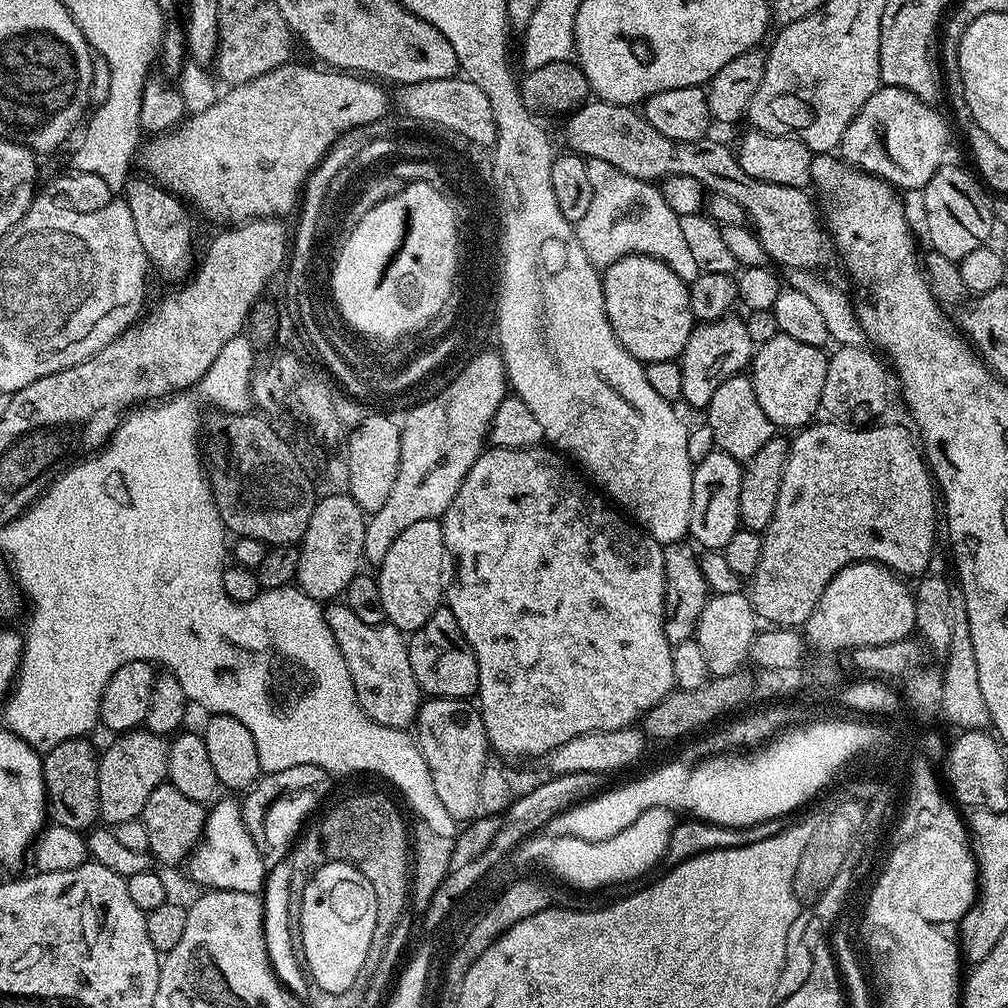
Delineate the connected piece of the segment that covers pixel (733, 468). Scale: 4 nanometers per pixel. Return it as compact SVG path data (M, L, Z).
M713 450L710 454L706 454L706 458L702 458L702 462L694 465L688 536L701 549L723 550L726 542L730 542L730 538L734 538L734 534L742 526L738 498L742 491L743 473L741 461L730 458L730 454L719 450Z

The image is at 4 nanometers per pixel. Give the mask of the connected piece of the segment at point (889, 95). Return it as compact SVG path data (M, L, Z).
M881 86L880 89L868 99L866 106L862 106L862 110L858 110L858 114L852 119L850 126L846 126L846 134L842 134L842 142L838 149L839 159L843 161L845 165L851 166L853 169L859 170L869 177L875 178L875 176L881 176L879 179L885 184L892 185L893 189L901 190L900 188L916 188L916 190L922 190L930 182L930 178L933 174L942 167L946 160L944 151L948 148L948 124L935 112L936 110L937 109L933 107L933 105L926 103L922 98L910 94L910 90Z

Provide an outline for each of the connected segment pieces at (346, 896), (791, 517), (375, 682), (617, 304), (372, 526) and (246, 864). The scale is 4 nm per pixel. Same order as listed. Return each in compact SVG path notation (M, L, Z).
M337 860L321 863L302 894L302 941L310 980L322 990L352 992L377 922L374 886L366 882L364 875Z
M813 422L799 429L793 435L796 437L791 437L786 470L782 474L782 486L778 490L778 506L774 510L774 518L762 533L764 537L762 558L758 562L758 570L750 577L750 584L752 584L750 599L756 615L761 621L769 620L769 625L772 626L796 630L807 624L810 614L820 604L820 599L828 583L848 564L863 564L865 562L880 564L884 568L891 568L901 577L916 576L915 578L920 578L929 571L928 563L931 562L932 551L936 548L938 492L934 487L932 473L925 461L921 445L914 439L913 433L911 431L908 433L900 424L884 424L885 422L877 423L875 426L845 426L835 422L824 423L828 424Z
M343 602L329 603L324 609L324 617L342 658L346 658L346 666L354 682L354 694L365 714L382 726L411 729L420 712L422 693L410 666L405 633L387 622L366 626L366 622L361 622L354 610L350 610Z
M624 256L603 269L606 318L622 346L636 360L666 362L684 353L694 327L689 285L662 260L650 256Z
M477 351L465 368L436 395L414 403L403 413L400 425L398 478L382 510L371 513L364 525L364 560L378 566L402 530L414 522L440 520L454 502L470 466L485 451L494 410L509 395L510 385L499 351Z
M217 799L211 805L208 812L208 820L204 823L204 838L192 849L192 855L186 861L186 869L188 868L188 876L199 887L204 890L238 890L239 892L255 892L263 893L264 881L266 879L266 863L264 864L264 856L261 845L254 842L254 838L250 838L250 834L244 825L242 815L242 804L239 799L223 800Z

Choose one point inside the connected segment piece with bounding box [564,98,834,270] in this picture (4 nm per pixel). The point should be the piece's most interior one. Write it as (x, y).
(785, 220)

